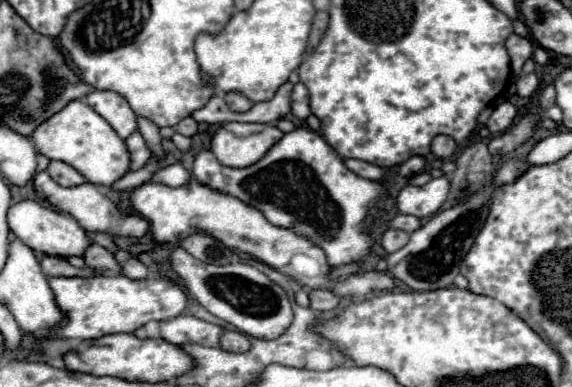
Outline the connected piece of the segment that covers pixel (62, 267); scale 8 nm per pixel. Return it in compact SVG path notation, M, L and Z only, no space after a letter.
M44 256L40 260L42 266L42 274L44 276L94 276L98 272L90 270L90 268L74 268L72 264L68 264L68 260L64 258L56 258L56 256Z

